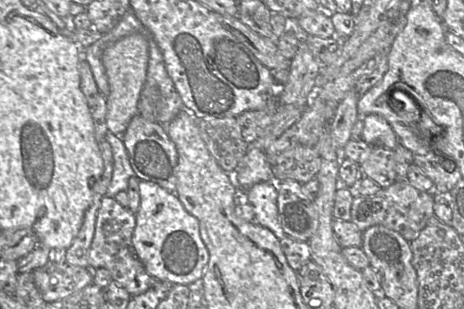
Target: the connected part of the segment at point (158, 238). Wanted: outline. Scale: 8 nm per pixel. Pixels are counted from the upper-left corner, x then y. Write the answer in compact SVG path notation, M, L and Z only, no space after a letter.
M139 181L140 205L132 244L145 270L154 279L181 285L191 285L202 278L209 260L202 241L199 221L182 205L177 195L158 184Z

